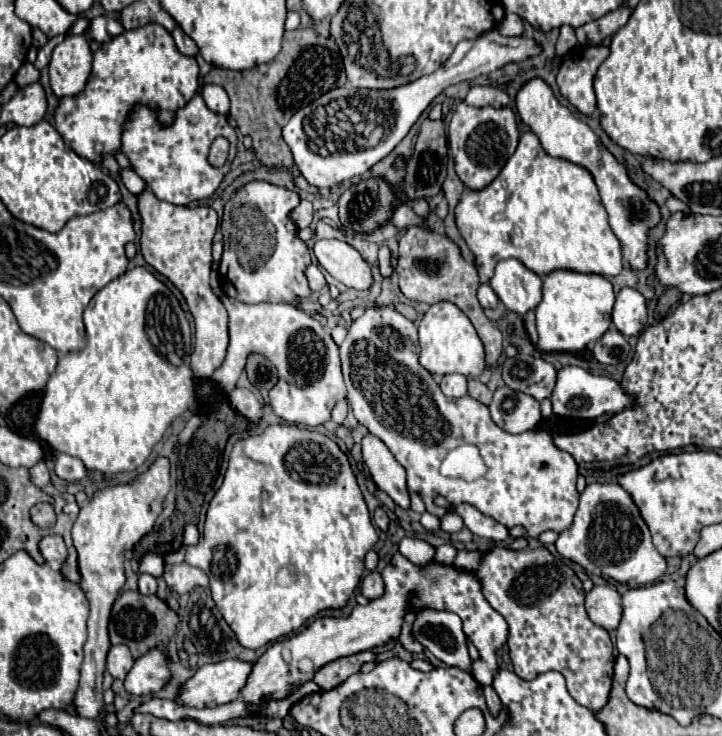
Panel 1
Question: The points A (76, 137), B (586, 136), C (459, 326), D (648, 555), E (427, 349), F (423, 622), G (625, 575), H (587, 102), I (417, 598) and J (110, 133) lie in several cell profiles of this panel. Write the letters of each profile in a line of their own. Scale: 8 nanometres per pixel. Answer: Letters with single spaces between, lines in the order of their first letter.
A J
B
C E
D G
F
H
I

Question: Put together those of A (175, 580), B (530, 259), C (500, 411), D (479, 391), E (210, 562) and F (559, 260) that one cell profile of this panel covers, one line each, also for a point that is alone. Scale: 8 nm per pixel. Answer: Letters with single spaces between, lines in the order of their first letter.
A
B F
C
D
E

